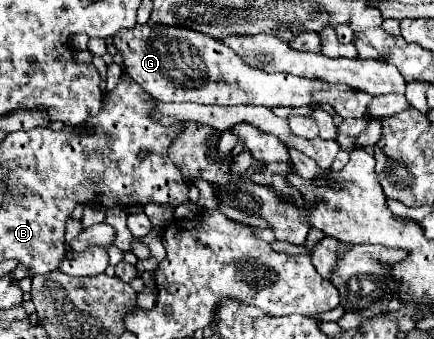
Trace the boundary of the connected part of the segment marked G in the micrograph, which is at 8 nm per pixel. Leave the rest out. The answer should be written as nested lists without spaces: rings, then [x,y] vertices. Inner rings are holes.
[[[135,25],[121,29],[111,37],[111,43],[123,57],[123,67],[129,75],[157,101],[193,101],[201,105],[265,105],[273,107],[301,107],[311,103],[327,103],[339,115],[355,115],[369,119],[367,107],[371,95],[345,85],[331,85],[323,81],[309,81],[285,73],[265,73],[249,67],[237,53],[221,41],[187,27],[171,25]]]

